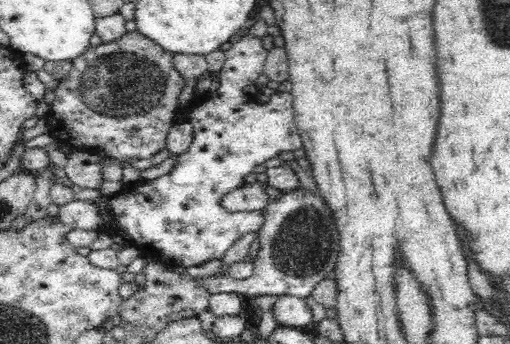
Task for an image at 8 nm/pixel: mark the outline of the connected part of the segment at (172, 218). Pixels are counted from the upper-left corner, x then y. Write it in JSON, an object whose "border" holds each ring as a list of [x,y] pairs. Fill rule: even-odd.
{"border":[[[249,33],[245,34],[239,41],[235,44],[230,45],[229,49],[225,51],[227,59],[225,59],[225,63],[222,68],[218,72],[218,80],[220,81],[221,87],[219,87],[219,91],[215,91],[215,93],[209,91],[209,95],[204,95],[205,99],[201,101],[201,99],[195,99],[195,101],[191,100],[189,104],[186,106],[189,108],[189,121],[193,123],[193,127],[195,127],[195,135],[193,135],[193,143],[191,143],[191,147],[187,149],[184,153],[178,155],[177,161],[174,164],[172,170],[167,173],[167,175],[161,175],[156,180],[140,180],[132,185],[126,185],[118,194],[111,196],[108,198],[108,211],[111,213],[111,219],[106,221],[106,219],[102,219],[102,211],[98,209],[97,204],[95,202],[87,202],[85,200],[73,200],[69,203],[64,203],[60,205],[59,215],[57,221],[59,221],[63,228],[66,230],[72,229],[86,229],[87,231],[98,231],[100,233],[107,233],[111,235],[118,231],[118,233],[125,233],[125,235],[129,235],[129,241],[131,245],[138,249],[140,255],[147,258],[153,258],[154,260],[159,259],[159,262],[162,262],[165,265],[175,265],[175,266],[183,266],[185,268],[191,265],[201,265],[201,263],[207,263],[207,261],[213,261],[213,259],[219,259],[223,257],[223,254],[229,249],[233,247],[233,243],[241,237],[241,235],[247,235],[247,233],[253,233],[253,231],[259,231],[264,222],[264,214],[260,211],[249,211],[249,210],[238,210],[235,212],[231,212],[226,210],[221,204],[221,199],[224,196],[227,196],[230,192],[237,191],[243,187],[243,184],[246,183],[244,177],[253,171],[253,168],[256,165],[261,165],[267,159],[271,159],[271,157],[278,156],[279,153],[283,153],[283,151],[293,151],[296,154],[302,152],[302,141],[301,134],[297,129],[297,124],[294,118],[294,109],[293,109],[293,95],[291,92],[287,91],[276,91],[276,93],[269,96],[269,101],[261,101],[261,103],[257,102],[256,96],[251,95],[250,93],[243,92],[243,89],[247,87],[247,85],[257,84],[257,77],[259,75],[263,75],[265,68],[265,61],[268,55],[267,49],[263,47],[263,43],[261,38],[255,37]]]}

